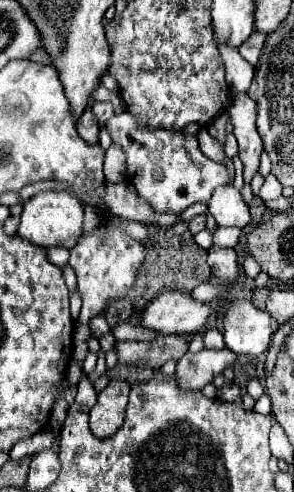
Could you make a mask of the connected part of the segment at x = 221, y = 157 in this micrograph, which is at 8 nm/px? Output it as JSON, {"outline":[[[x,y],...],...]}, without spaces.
{"outline":[[[201,127],[197,139],[199,139],[199,147],[201,147],[201,151],[203,151],[209,159],[213,159],[215,163],[225,165],[227,155],[225,155],[225,149],[223,149],[223,143],[217,141],[217,139],[213,139],[213,137],[209,135],[207,127]]]}

